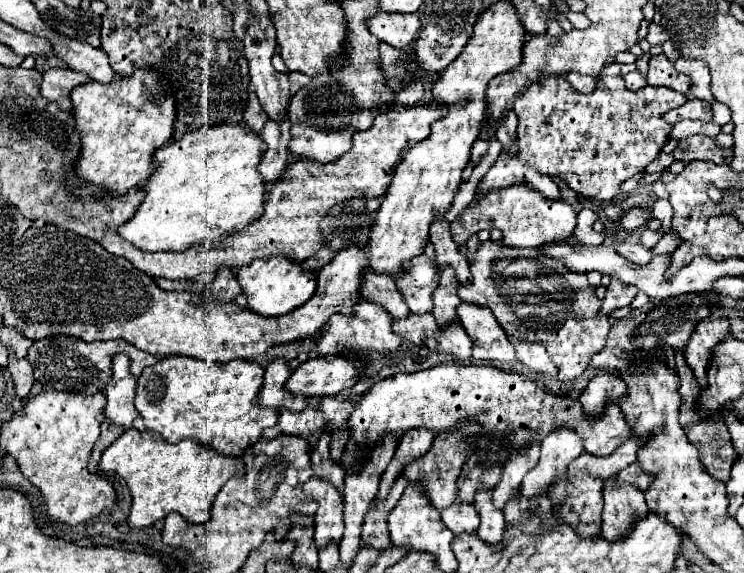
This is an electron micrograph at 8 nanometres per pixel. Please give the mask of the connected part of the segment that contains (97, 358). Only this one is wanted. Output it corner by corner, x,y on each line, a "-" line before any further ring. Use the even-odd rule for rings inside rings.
54,335
40,341
34,341
28,349
28,361
34,369
36,381
42,381
44,387
56,389
56,391
84,391
84,393
96,393
102,391
112,375
112,355
114,353
126,353
130,357
130,371
134,377
140,377
142,369
148,365
154,365
160,361
160,357
150,355
146,351
136,349
134,345
114,339
114,341
92,341
86,343
78,337
70,335

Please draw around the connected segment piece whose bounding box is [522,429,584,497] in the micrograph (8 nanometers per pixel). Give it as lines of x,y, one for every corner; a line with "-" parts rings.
558,429
556,433
550,433
542,441
542,453
540,461
532,471
528,471
528,477
522,481
522,495
532,497
542,491
550,491
552,481
556,475
562,475
570,461
580,457
584,453
584,445
576,433
570,429

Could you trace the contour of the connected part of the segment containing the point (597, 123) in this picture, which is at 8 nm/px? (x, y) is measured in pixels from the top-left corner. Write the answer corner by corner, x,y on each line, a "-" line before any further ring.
540,77
514,101
514,111
518,115
518,147
512,157
508,149
502,149
498,161
490,167
484,179
478,185
478,195
484,195
492,189
502,189
508,185
524,181
525,167
532,167
542,175
560,177
570,189
584,197
594,197
598,201
610,201
618,195
618,187
632,175
646,169
650,161
658,157
662,145
668,141
672,123
664,121
664,113
676,109
688,101
686,95
668,89
668,87
644,87
640,91
630,91
624,87
624,79
618,77
600,77
592,93
578,93
566,77

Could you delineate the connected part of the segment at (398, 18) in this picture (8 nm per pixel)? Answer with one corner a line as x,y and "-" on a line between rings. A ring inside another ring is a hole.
378,13
368,21
368,29
380,41
396,49
404,49
412,43
412,39
416,39
416,33
420,31
420,13

